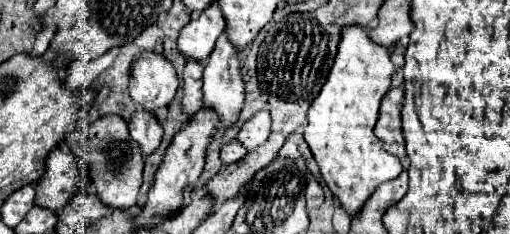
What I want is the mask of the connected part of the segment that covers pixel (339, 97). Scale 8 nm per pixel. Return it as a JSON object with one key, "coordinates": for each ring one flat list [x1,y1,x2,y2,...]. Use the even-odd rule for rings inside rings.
{"coordinates":[[345,24,327,82,309,108,309,124,303,136,321,168,325,184,349,214,355,214,379,184,403,172,401,160,389,154,383,148,383,140,375,134,379,104,391,88,395,68,391,50,373,42,369,28]]}

